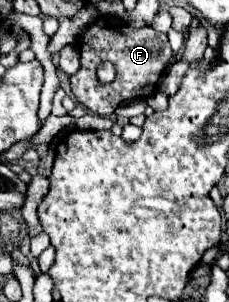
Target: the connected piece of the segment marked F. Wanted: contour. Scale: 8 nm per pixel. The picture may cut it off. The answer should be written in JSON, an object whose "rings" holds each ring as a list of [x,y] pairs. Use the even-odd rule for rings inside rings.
{"rings":[[[98,16],[80,36],[78,50],[80,50],[80,70],[74,76],[70,76],[70,86],[78,102],[98,116],[110,116],[116,110],[116,106],[120,106],[126,100],[152,96],[162,72],[168,66],[168,60],[172,58],[166,34],[156,32],[152,26],[132,28],[124,24],[124,20],[114,16]],[[106,60],[114,62],[116,80],[108,86],[102,86],[98,84],[94,70],[98,68],[98,62]]]}

